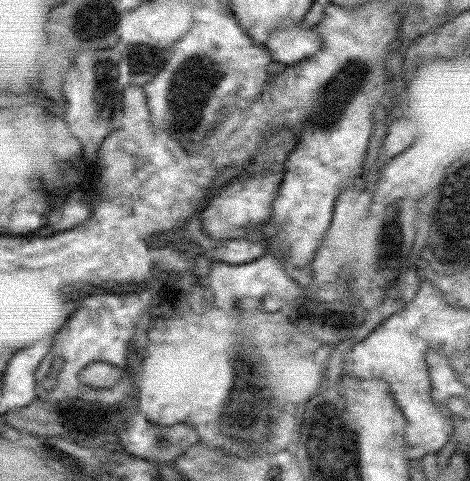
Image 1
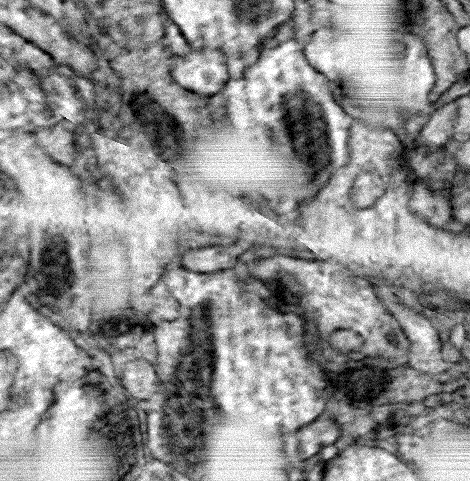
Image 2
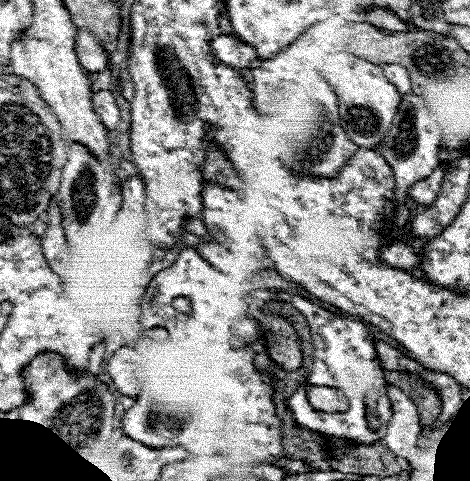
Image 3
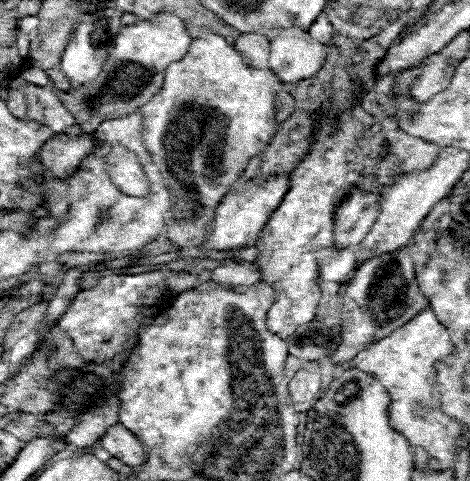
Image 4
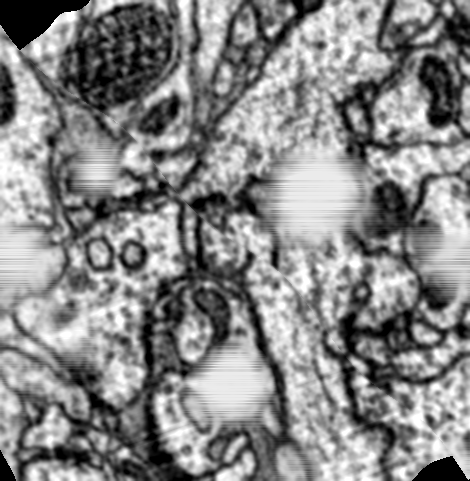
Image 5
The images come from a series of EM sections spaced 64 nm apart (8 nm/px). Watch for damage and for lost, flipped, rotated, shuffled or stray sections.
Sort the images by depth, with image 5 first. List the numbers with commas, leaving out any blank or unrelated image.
5, 3, 1, 2, 4

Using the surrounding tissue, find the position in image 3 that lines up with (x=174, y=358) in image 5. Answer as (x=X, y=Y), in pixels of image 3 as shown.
(x=278, y=378)

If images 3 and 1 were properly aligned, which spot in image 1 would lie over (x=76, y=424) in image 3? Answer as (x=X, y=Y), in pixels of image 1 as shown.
(x=332, y=451)

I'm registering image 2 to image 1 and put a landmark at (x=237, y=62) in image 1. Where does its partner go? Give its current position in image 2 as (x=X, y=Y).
(x=257, y=94)

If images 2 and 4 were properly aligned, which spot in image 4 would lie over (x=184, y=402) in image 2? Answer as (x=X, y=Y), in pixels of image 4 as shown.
(x=259, y=414)

